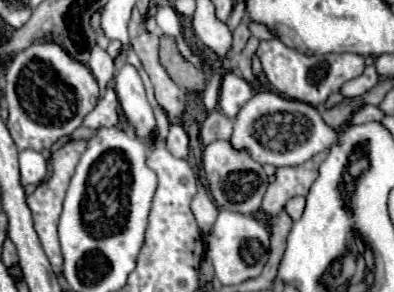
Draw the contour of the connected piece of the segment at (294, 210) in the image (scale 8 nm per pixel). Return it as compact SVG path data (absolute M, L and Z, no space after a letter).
M296 196L296 198L288 200L288 204L286 204L288 216L290 216L292 220L298 220L298 218L302 216L302 212L304 212L304 204L306 204L306 198L302 198L302 196Z

